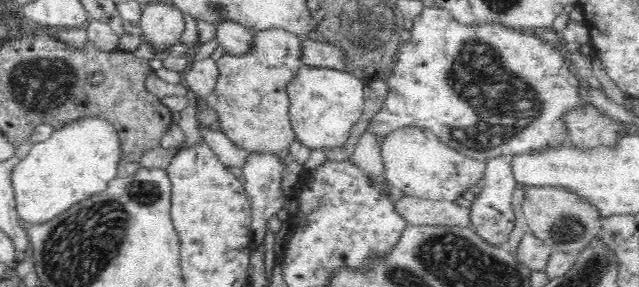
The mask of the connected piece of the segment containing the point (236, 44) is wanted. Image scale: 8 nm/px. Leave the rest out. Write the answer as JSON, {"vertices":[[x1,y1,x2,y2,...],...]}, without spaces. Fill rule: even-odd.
{"vertices":[[213,19,211,22,214,23,214,40,218,42,219,47,234,55,248,52,249,46,252,44,251,30,228,19]]}

